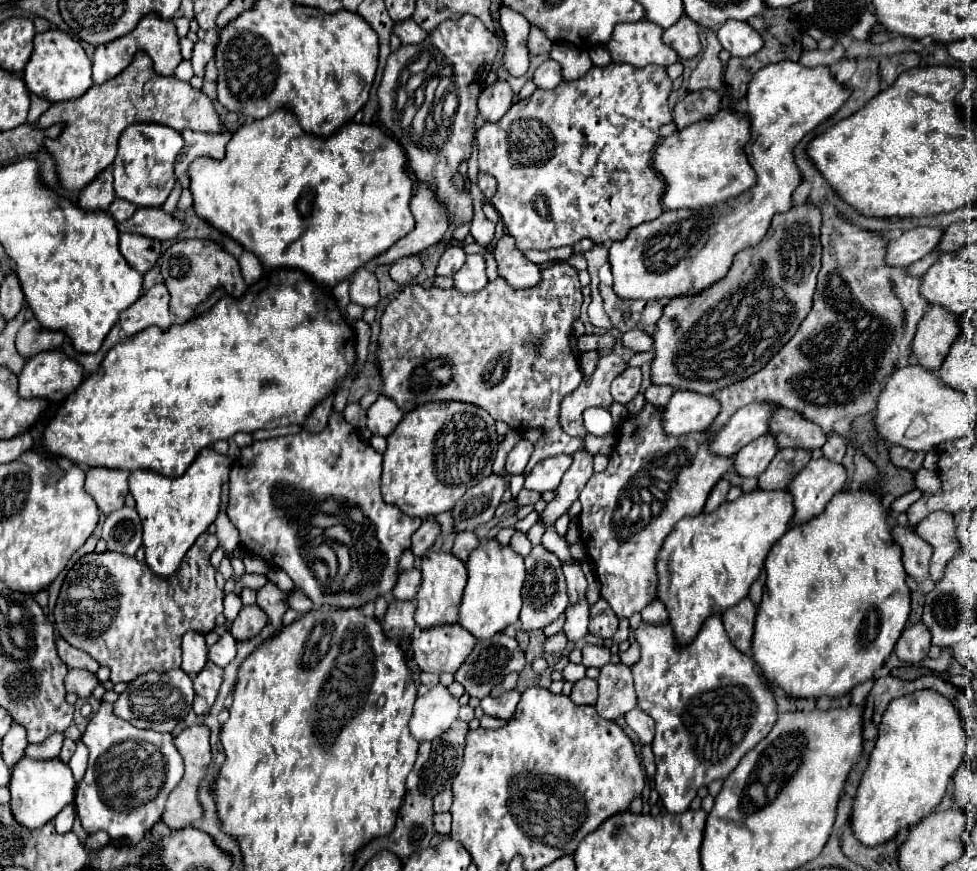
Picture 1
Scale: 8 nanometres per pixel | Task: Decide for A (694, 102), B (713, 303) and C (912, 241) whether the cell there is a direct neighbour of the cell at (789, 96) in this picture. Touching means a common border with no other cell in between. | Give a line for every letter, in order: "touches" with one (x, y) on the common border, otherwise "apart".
A: apart
B: touches (733, 259)
C: apart

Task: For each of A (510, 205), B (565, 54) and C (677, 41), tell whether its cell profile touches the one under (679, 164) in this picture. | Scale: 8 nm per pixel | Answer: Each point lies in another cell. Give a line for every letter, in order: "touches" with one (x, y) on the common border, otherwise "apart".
A: touches (658, 175)
B: apart
C: apart

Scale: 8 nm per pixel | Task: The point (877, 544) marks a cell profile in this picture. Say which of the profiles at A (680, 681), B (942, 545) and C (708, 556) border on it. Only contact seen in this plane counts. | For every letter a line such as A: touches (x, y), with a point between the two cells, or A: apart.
A: touches (760, 672)
B: apart
C: touches (772, 547)

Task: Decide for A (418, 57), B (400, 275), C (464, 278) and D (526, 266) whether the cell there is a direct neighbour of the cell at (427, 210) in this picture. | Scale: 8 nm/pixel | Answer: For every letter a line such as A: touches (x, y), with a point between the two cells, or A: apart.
A: touches (437, 201)
B: touches (404, 256)
C: apart
D: apart

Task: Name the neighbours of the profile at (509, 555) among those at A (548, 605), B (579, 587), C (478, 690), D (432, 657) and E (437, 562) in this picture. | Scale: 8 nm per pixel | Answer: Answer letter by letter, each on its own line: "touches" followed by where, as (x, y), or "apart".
A: touches (520, 591)
B: apart
C: touches (490, 638)
D: touches (467, 631)
E: touches (462, 592)

